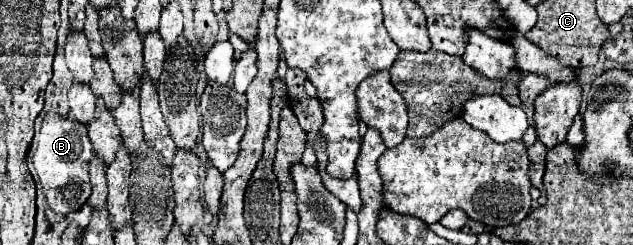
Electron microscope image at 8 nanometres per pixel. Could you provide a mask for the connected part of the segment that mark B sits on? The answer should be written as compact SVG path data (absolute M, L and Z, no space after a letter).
M47 113L41 125L37 151L33 155L33 165L47 195L47 203L55 213L69 215L81 209L91 193L89 185L89 161L93 159L93 147L87 137L87 125L77 125L77 121Z

